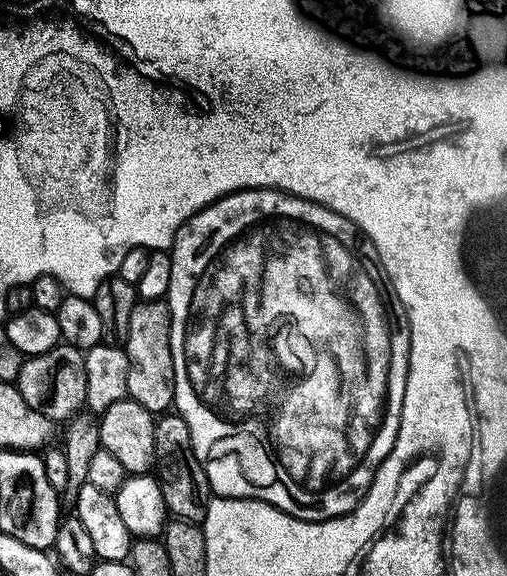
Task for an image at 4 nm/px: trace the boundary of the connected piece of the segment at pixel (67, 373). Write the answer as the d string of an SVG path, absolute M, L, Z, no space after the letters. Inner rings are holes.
M59 343L40 355L26 357L19 369L16 384L28 407L40 411L40 415L52 422L65 422L73 418L86 403L86 354L76 347Z

